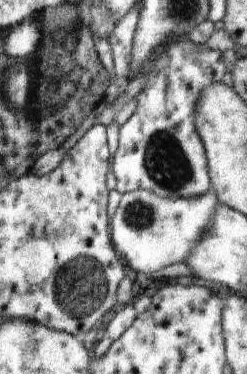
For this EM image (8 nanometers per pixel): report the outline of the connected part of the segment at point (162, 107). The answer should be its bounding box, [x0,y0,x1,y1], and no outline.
[111,38,227,198]

